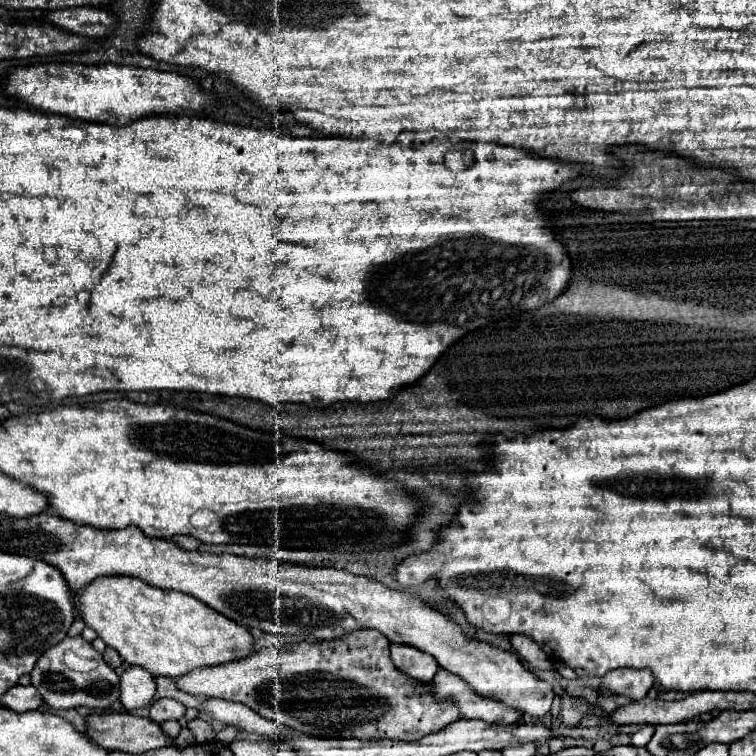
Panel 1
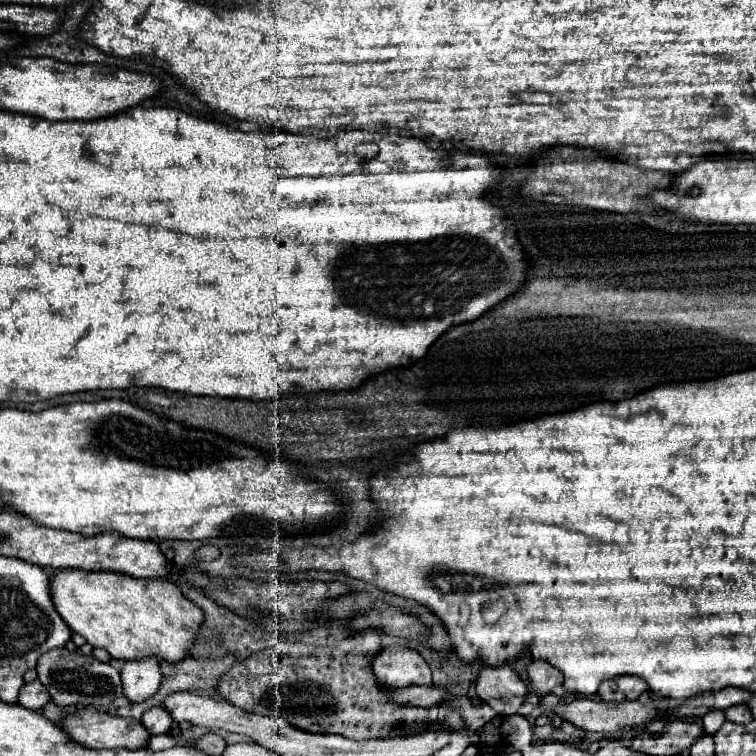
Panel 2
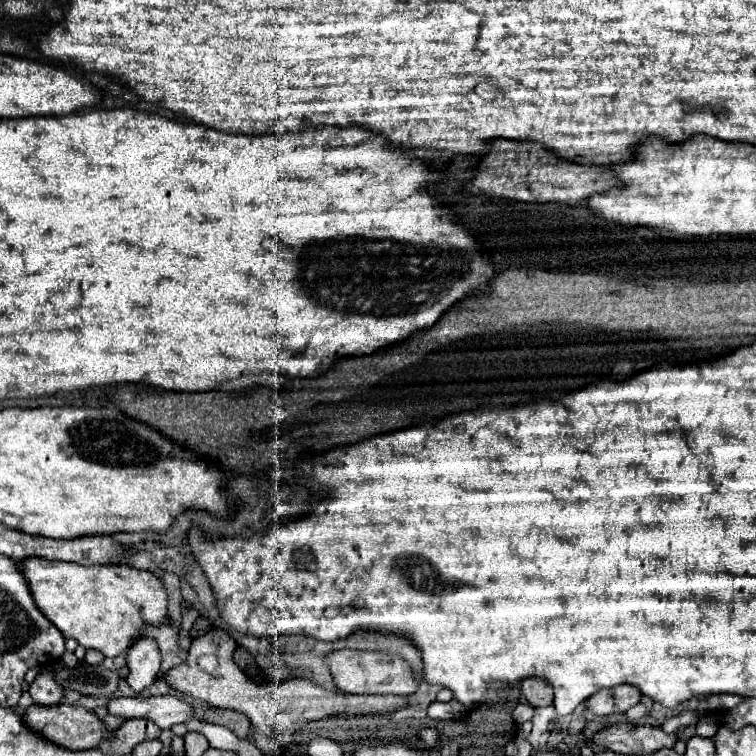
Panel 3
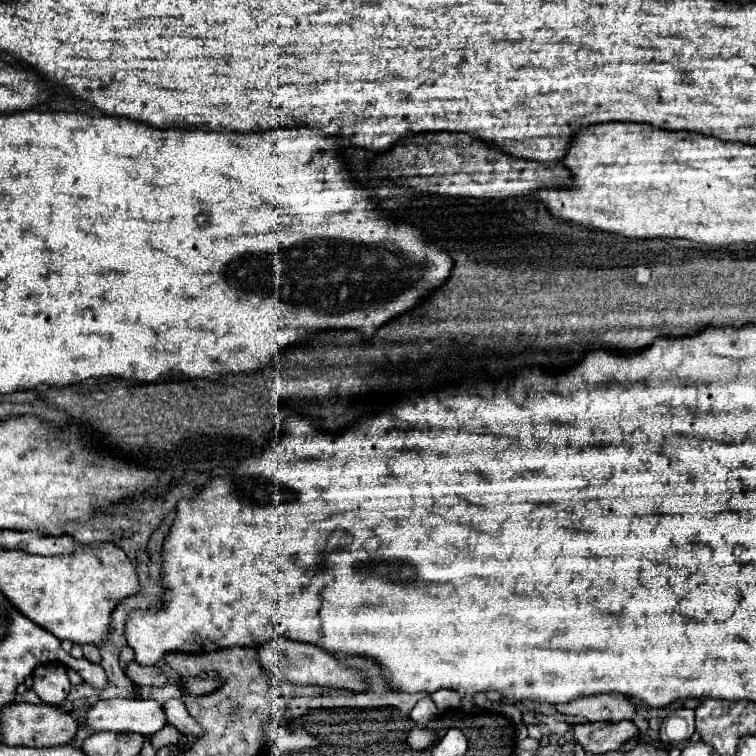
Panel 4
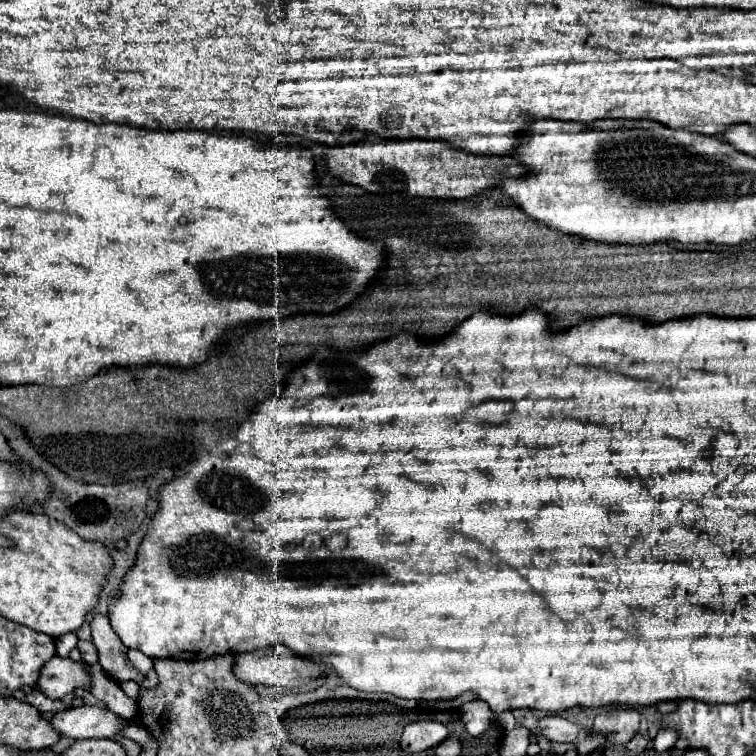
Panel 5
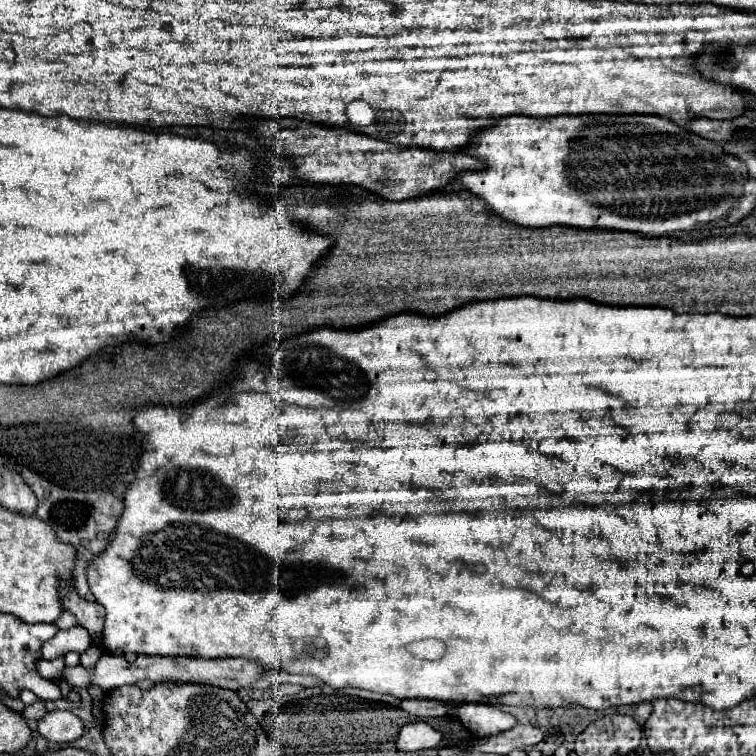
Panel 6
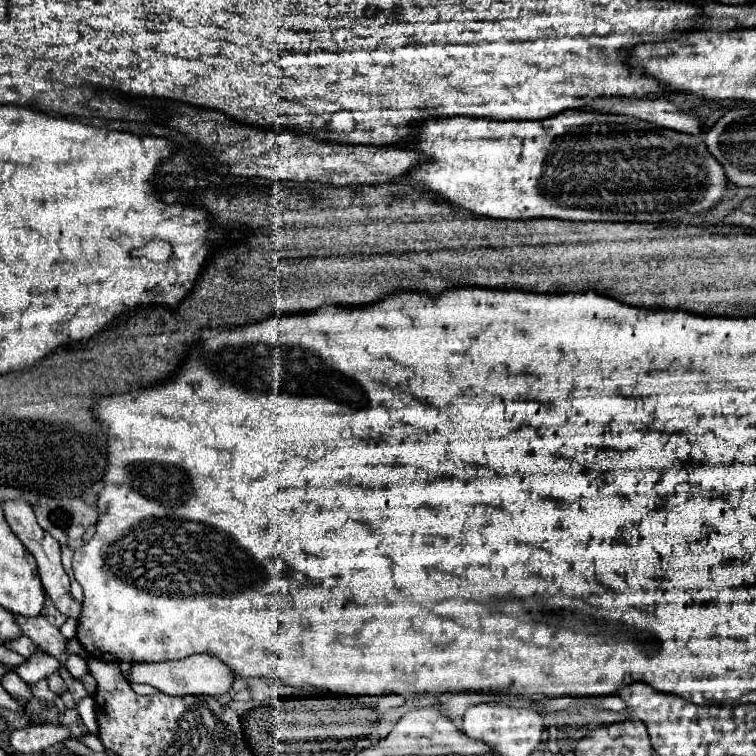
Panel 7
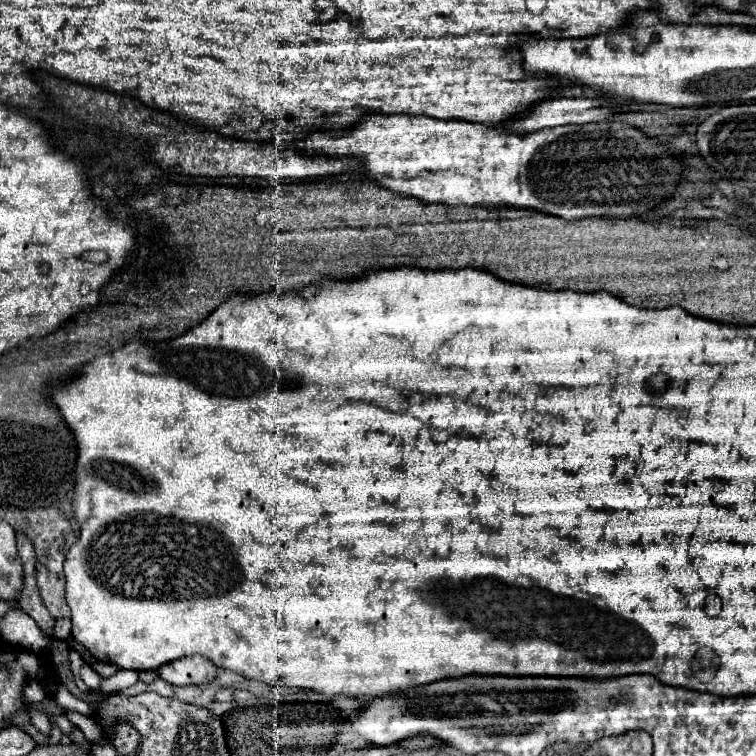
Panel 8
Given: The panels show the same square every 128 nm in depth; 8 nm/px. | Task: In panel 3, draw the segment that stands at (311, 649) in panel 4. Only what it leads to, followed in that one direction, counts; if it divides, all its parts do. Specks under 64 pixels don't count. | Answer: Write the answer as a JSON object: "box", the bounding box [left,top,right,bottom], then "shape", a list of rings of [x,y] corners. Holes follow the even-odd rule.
{"box":[324,650,416,694],"shape":[[[336,650],[324,656],[326,666],[330,668],[334,686],[348,694],[412,694],[416,690],[414,676],[406,662],[398,656],[388,656],[382,652],[360,652],[360,650]]]}

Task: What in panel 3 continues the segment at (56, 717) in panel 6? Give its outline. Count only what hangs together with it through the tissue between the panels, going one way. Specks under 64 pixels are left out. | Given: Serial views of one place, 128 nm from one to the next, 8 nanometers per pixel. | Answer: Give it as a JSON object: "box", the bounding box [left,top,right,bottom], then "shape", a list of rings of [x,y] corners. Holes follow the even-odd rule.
{"box":[108,696,192,728],"shape":[[[152,696],[152,698],[110,698],[108,714],[120,718],[144,718],[158,728],[170,728],[192,718],[192,708],[176,696]]]}

